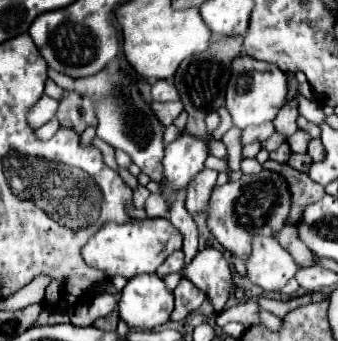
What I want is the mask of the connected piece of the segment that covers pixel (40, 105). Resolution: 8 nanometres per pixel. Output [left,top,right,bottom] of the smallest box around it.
[27,94,59,128]

